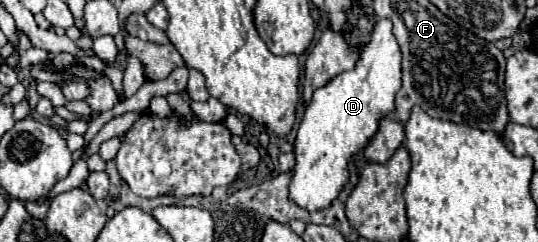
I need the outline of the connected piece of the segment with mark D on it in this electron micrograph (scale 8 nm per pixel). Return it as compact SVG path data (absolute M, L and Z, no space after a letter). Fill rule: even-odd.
M379 19L371 37L361 45L359 59L351 71L339 73L323 87L315 89L305 107L293 153L295 167L289 183L289 199L309 213L331 207L349 183L349 161L363 151L379 129L379 121L395 111L395 95L401 89L401 49L393 35L393 23Z

